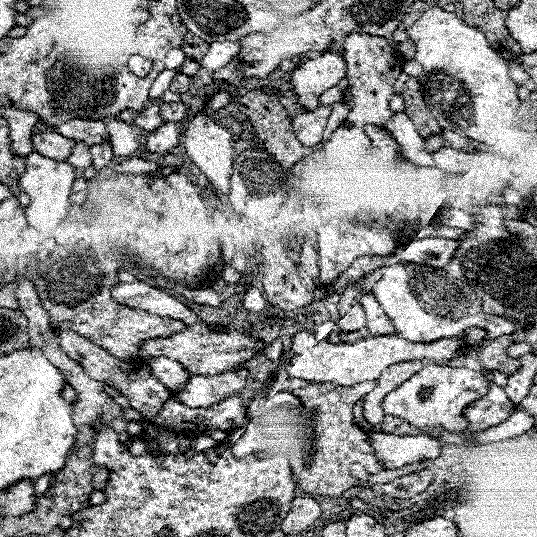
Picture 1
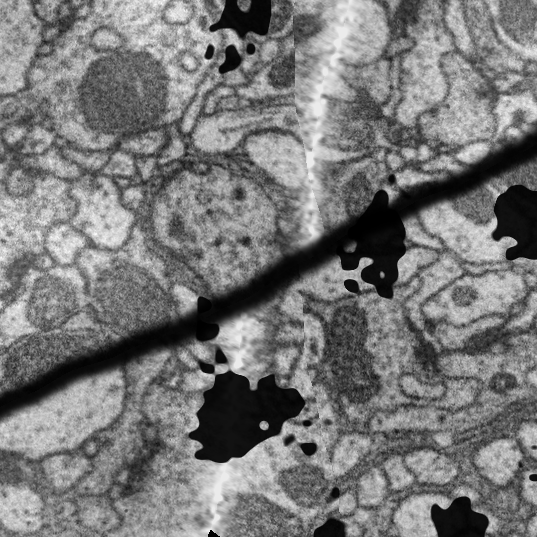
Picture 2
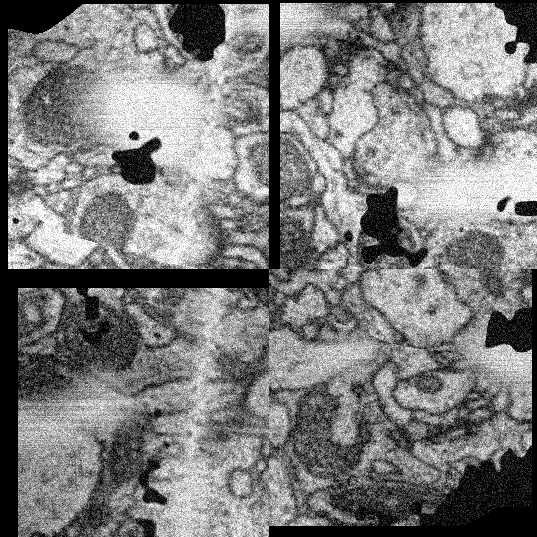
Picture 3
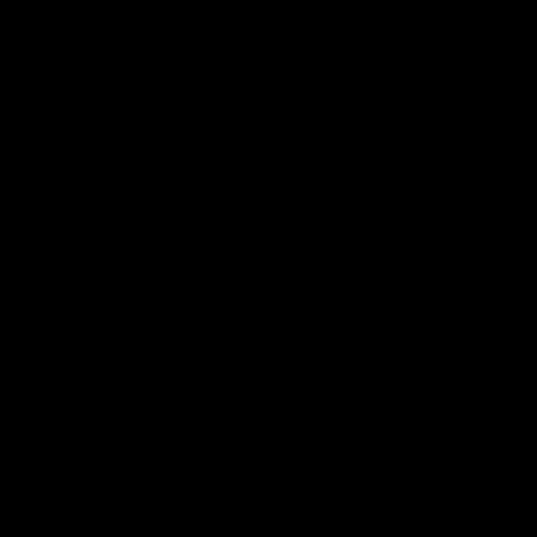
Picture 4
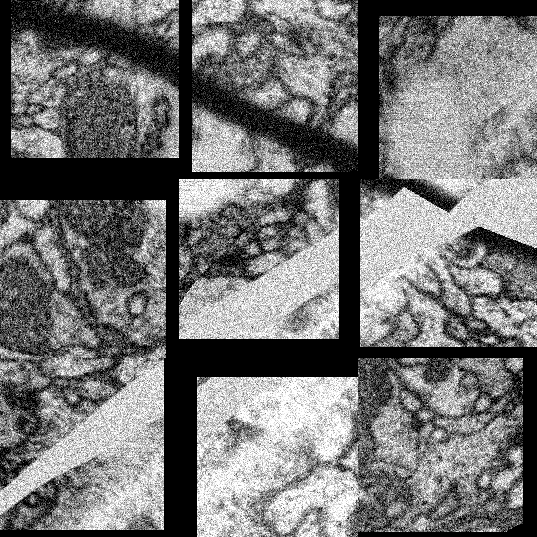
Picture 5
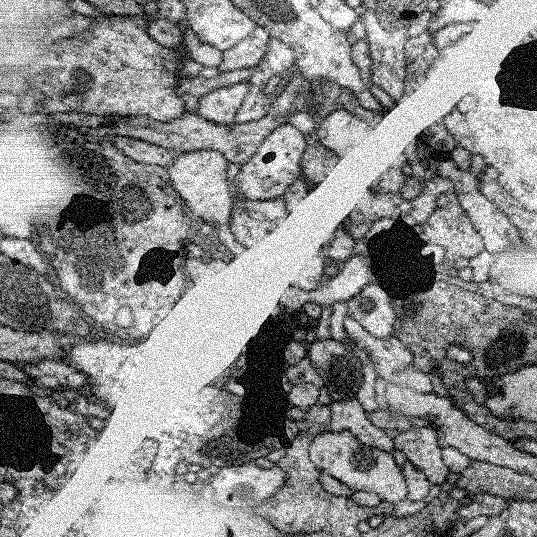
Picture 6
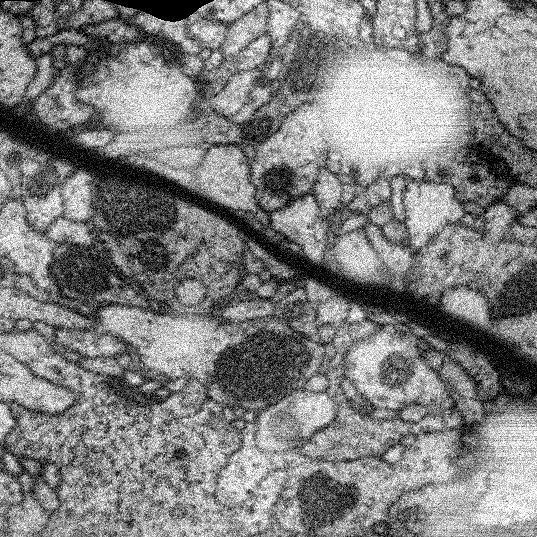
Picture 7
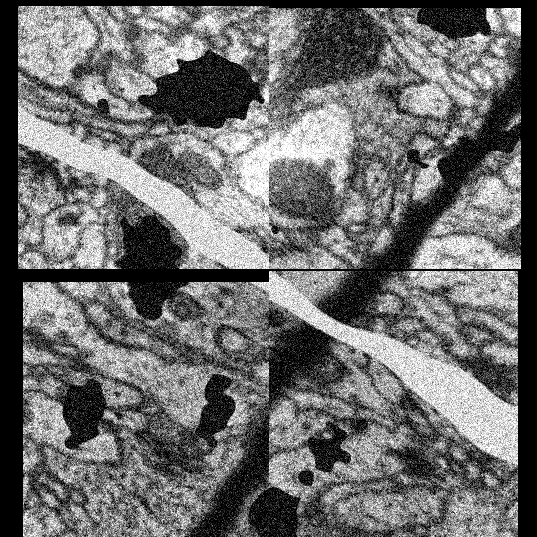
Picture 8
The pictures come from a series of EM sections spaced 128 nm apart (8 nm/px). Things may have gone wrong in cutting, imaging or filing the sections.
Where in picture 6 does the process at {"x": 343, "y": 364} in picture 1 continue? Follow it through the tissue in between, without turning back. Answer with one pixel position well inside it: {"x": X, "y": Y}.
{"x": 202, "y": 426}

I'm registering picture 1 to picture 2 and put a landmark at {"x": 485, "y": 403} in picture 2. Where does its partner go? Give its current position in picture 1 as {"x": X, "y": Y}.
{"x": 430, "y": 492}

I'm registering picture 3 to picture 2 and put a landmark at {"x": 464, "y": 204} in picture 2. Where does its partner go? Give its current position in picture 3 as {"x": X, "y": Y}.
{"x": 403, "y": 281}

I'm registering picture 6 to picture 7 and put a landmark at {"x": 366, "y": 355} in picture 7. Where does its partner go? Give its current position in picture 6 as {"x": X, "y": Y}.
{"x": 332, "y": 440}

